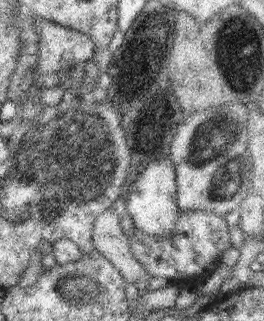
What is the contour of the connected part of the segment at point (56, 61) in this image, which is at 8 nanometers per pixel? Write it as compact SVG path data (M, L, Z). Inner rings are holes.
M32 16L32 20L39 34L38 76L58 73L63 68L82 65L87 59L95 58L95 46L88 35L40 17Z

